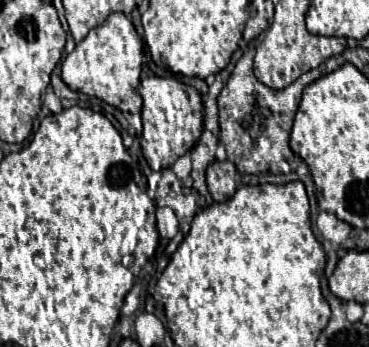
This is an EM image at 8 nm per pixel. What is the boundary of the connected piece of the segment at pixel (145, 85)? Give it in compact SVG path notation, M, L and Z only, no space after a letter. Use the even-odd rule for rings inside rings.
M143 78L139 84L143 98L143 134L141 148L143 156L153 170L173 166L173 162L187 154L201 136L203 130L203 102L195 88L179 82L177 78Z

